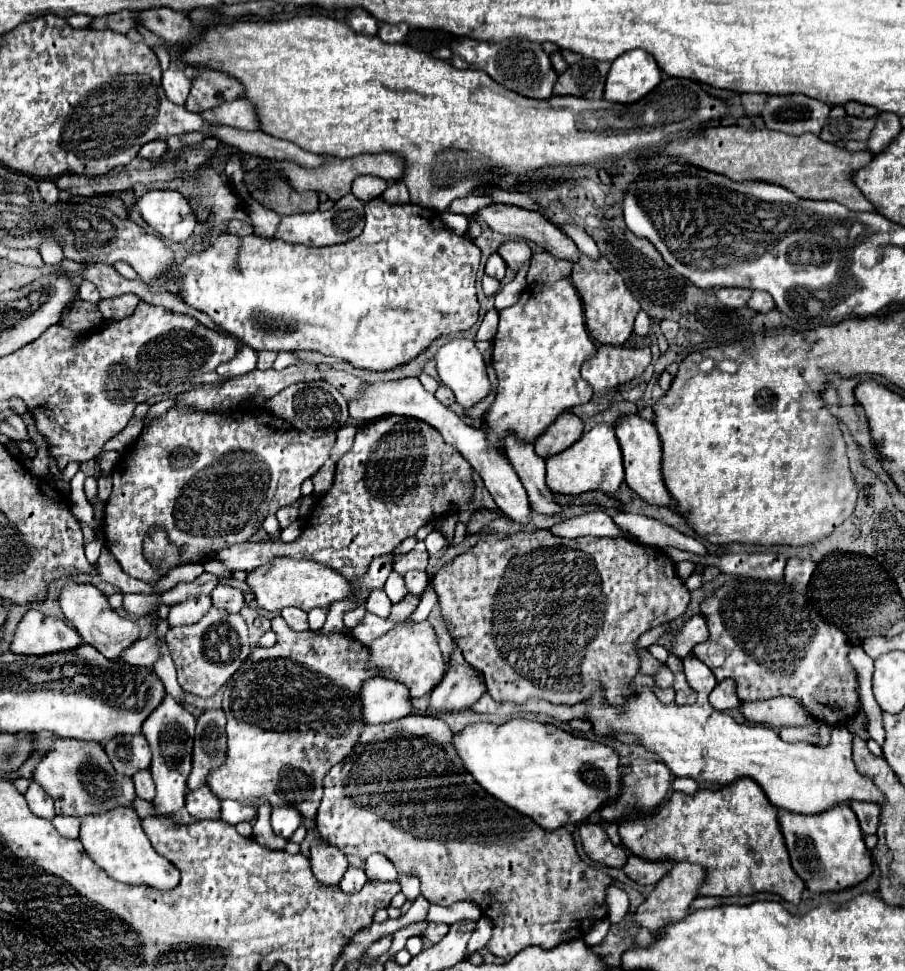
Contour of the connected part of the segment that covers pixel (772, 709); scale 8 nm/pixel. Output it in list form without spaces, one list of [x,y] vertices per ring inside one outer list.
[[[775,697],[767,701],[753,701],[741,707],[743,715],[755,723],[771,723],[775,727],[809,727],[817,723],[801,703],[793,697]]]

